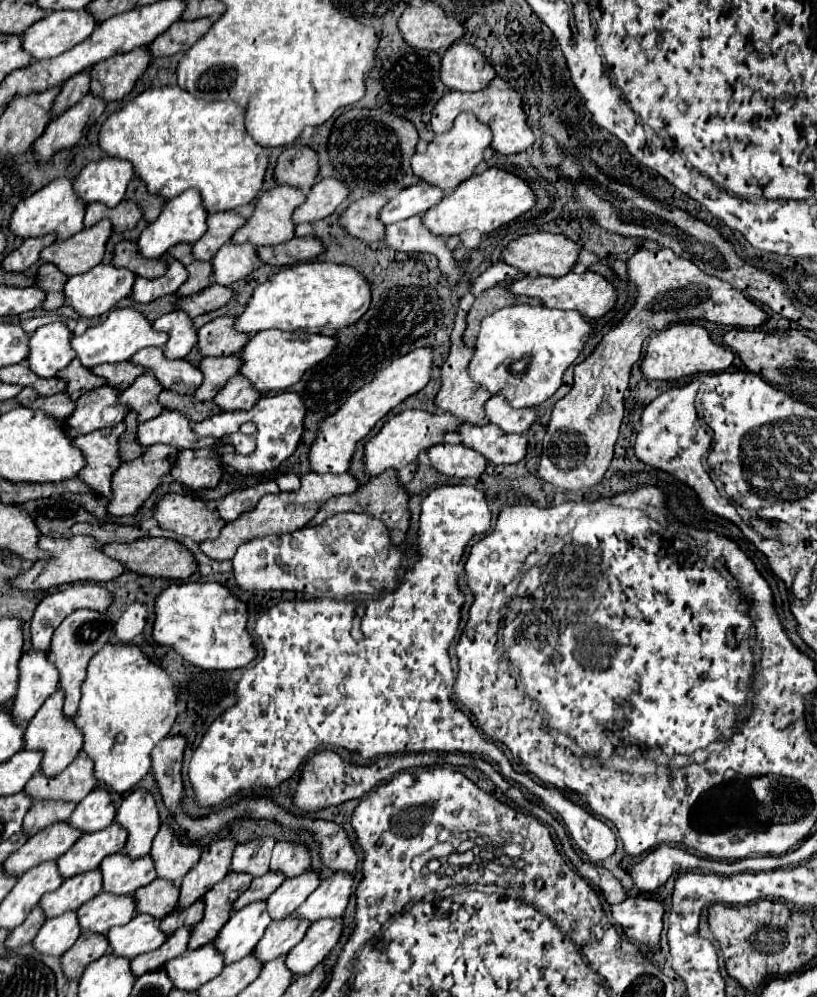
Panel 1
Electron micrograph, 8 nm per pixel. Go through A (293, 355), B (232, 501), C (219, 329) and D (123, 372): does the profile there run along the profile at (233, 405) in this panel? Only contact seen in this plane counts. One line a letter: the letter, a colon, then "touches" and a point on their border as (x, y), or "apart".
A: touches (250, 384)
B: apart
C: apart
D: apart

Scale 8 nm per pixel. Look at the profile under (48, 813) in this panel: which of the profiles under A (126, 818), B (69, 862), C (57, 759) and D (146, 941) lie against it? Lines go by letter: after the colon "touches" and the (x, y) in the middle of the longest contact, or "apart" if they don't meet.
A: apart
B: apart
C: apart
D: apart

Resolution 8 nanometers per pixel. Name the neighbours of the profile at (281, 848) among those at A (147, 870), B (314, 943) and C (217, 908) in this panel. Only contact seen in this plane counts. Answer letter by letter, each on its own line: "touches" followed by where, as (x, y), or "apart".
A: apart
B: apart
C: apart

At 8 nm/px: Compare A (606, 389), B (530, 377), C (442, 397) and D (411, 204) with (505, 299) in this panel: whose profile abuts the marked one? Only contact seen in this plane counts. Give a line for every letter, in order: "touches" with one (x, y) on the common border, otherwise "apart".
A: apart
B: touches (485, 317)
C: touches (466, 325)
D: apart

